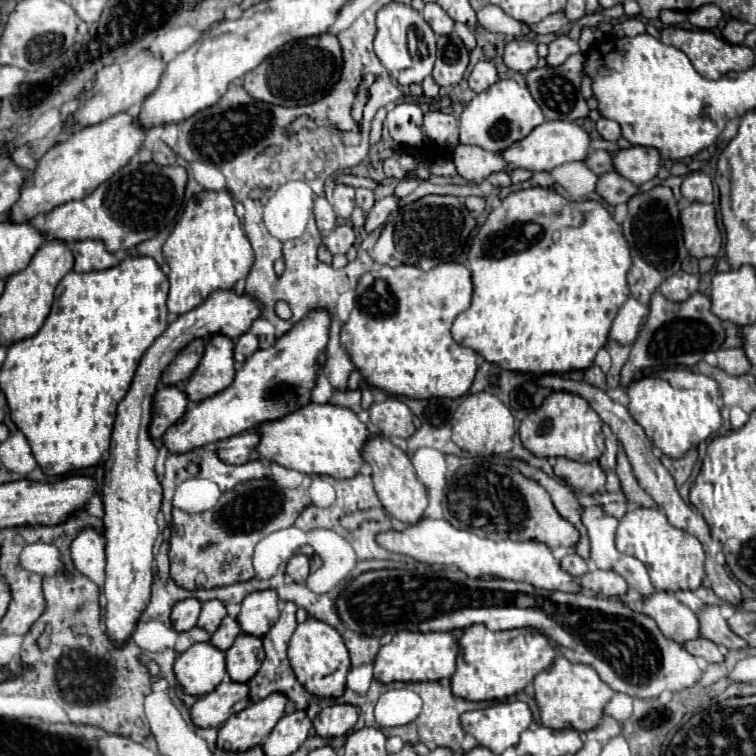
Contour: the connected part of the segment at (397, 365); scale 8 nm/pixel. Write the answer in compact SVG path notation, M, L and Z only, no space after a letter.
M453 261L441 263L429 271L423 271L415 265L399 265L397 269L391 269L389 265L377 267L383 269L373 269L359 279L355 289L355 307L349 321L341 329L341 345L351 351L351 361L369 385L375 385L393 395L411 399L463 397L477 373L477 353L469 347L461 347L453 339L451 325L455 317L471 303L471 271L464 264Z

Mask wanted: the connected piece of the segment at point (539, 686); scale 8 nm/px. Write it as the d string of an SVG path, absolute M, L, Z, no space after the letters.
M557 657L553 665L533 679L535 701L541 711L541 723L549 729L575 729L579 733L591 731L603 719L603 709L615 691L603 683L597 671L583 663L571 663L565 657Z

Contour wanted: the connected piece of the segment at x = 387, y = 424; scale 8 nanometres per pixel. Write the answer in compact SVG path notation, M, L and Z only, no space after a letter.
M387 397L383 403L373 403L369 407L369 417L373 429L383 437L411 437L415 433L413 413L397 397Z

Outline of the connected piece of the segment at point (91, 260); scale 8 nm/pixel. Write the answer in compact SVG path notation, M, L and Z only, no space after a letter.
M77 241L71 245L73 255L75 255L75 271L85 273L85 271L95 271L95 269L111 269L119 265L119 259L109 253L103 245L103 241Z

